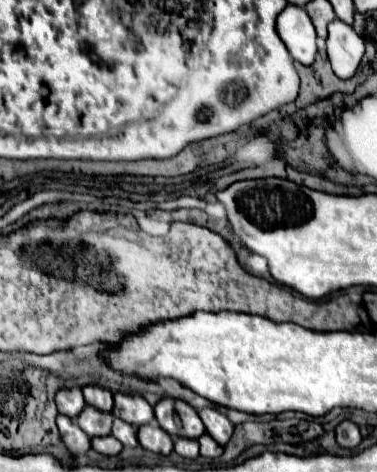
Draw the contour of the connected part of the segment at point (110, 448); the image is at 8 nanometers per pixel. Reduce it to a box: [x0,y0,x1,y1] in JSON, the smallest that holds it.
[91,435,123,455]

